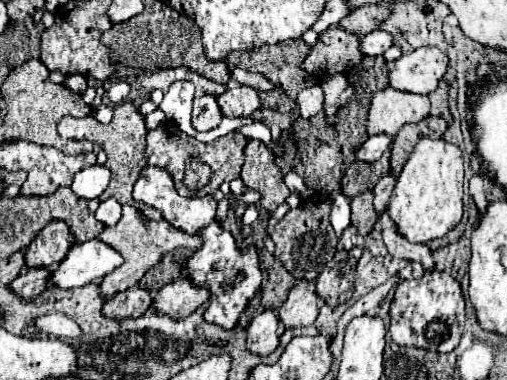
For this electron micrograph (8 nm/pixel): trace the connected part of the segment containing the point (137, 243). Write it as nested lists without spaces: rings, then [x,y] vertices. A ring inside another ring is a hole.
[[[124,205],[122,207],[122,219],[112,225],[112,227],[106,227],[102,233],[100,233],[100,239],[104,243],[108,243],[110,247],[114,247],[116,251],[120,251],[124,255],[124,265],[120,265],[118,269],[114,269],[110,275],[106,275],[102,279],[102,293],[106,297],[114,297],[116,293],[120,291],[126,291],[134,285],[138,285],[138,281],[144,277],[144,273],[154,267],[166,253],[174,251],[174,249],[200,249],[202,247],[202,237],[200,235],[188,235],[188,233],[182,233],[180,229],[172,227],[168,221],[150,221],[150,219],[144,219],[144,213],[134,207],[134,205]]]

